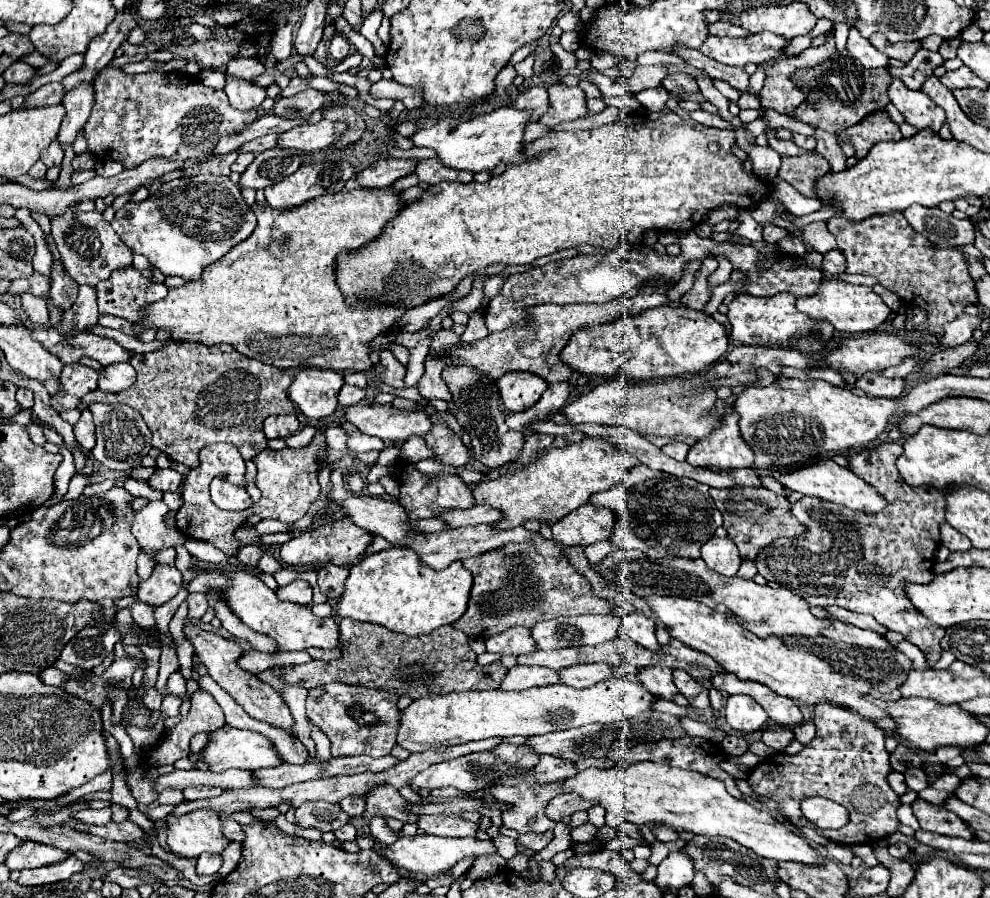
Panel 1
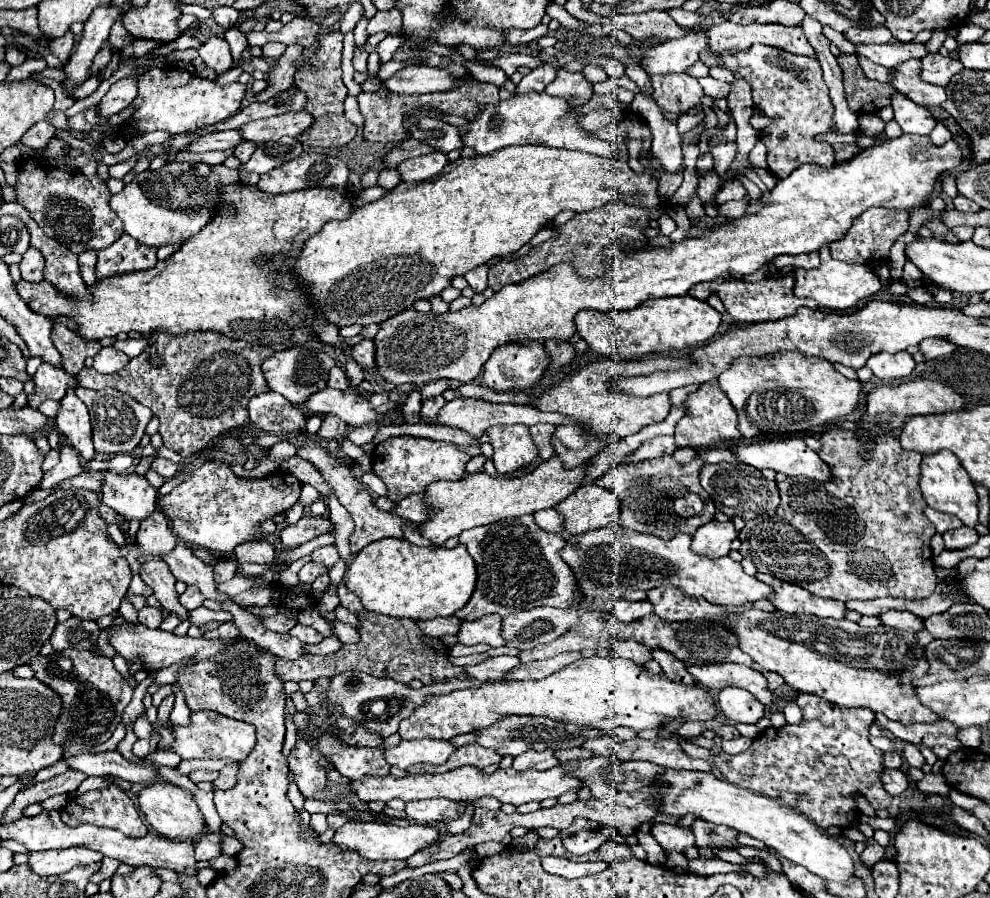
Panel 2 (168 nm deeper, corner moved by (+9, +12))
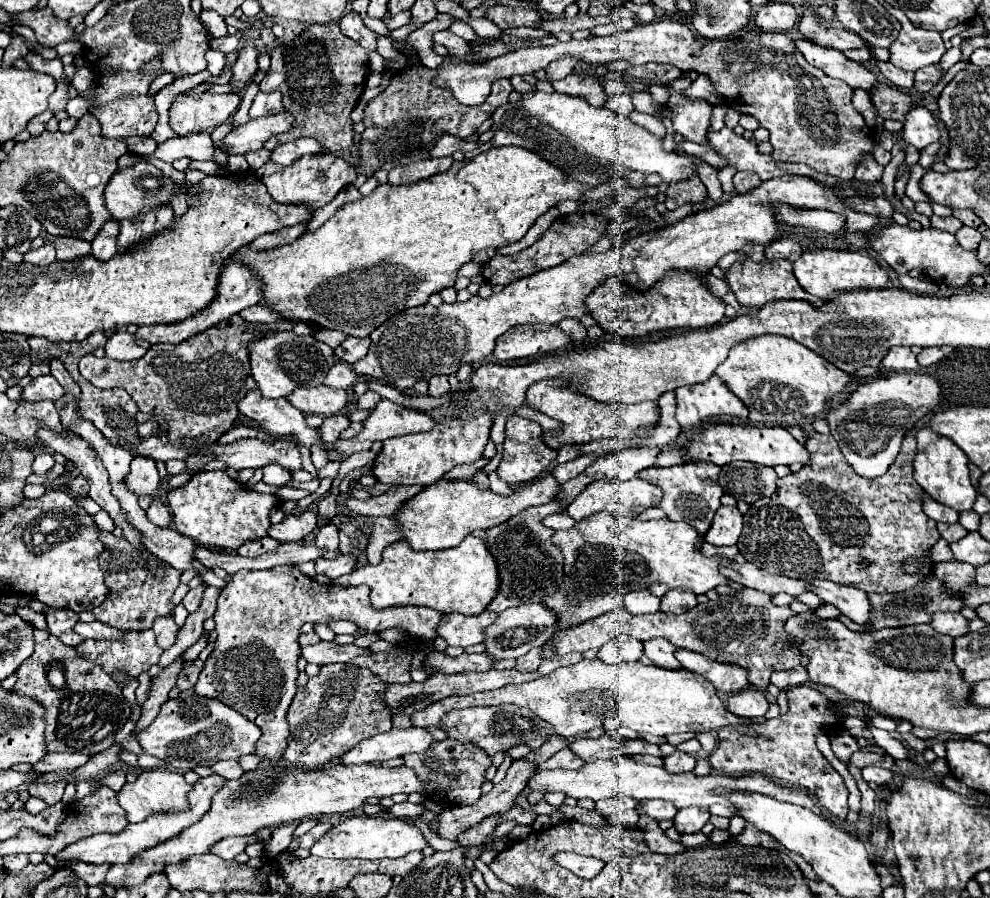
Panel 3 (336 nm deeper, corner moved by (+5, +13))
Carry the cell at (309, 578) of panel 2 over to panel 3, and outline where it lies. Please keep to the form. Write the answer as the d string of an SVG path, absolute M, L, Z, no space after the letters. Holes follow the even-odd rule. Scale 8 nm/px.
M339 554L335 560L323 560L323 558L319 558L315 562L317 574L325 574L331 580L335 580L335 578L339 578L343 574L351 574L353 568L355 568L355 558L351 554L349 556Z

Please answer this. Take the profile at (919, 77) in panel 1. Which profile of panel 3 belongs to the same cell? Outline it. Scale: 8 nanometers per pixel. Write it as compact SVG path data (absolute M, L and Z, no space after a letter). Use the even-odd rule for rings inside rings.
M869 48L849 50L849 52L845 52L845 56L847 56L847 58L851 58L851 60L855 60L855 62L859 62L859 64L863 64L863 66L867 66L867 64L871 62L871 54L869 54Z

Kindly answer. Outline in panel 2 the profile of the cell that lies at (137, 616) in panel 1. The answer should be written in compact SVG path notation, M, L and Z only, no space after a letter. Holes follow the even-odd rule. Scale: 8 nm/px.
M147 605L147 609L139 611L139 623L143 623L149 629L159 629L163 623L163 611Z

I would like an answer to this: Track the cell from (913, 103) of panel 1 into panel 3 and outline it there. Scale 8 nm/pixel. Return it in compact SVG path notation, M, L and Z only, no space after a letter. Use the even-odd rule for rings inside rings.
M913 106L911 112L905 116L905 126L903 126L903 140L917 150L923 150L931 142L939 138L939 126L933 114L925 106Z

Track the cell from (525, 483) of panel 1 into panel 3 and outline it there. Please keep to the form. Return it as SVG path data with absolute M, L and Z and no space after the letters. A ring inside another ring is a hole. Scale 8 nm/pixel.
M553 474L531 482L531 486L517 488L511 496L499 496L493 490L475 488L473 480L437 480L429 488L423 488L409 502L405 502L395 518L399 520L405 540L413 550L445 550L451 546L459 546L461 540L473 530L497 526L523 512L525 508L551 502L559 494L559 488L561 484L555 480Z

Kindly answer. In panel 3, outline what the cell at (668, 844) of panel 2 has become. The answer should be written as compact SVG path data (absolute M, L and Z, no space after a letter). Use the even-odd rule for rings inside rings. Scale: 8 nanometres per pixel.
M697 806L681 808L677 812L677 816L673 818L673 826L677 828L679 834L695 834L707 824L709 816L711 814L707 808L697 808Z

